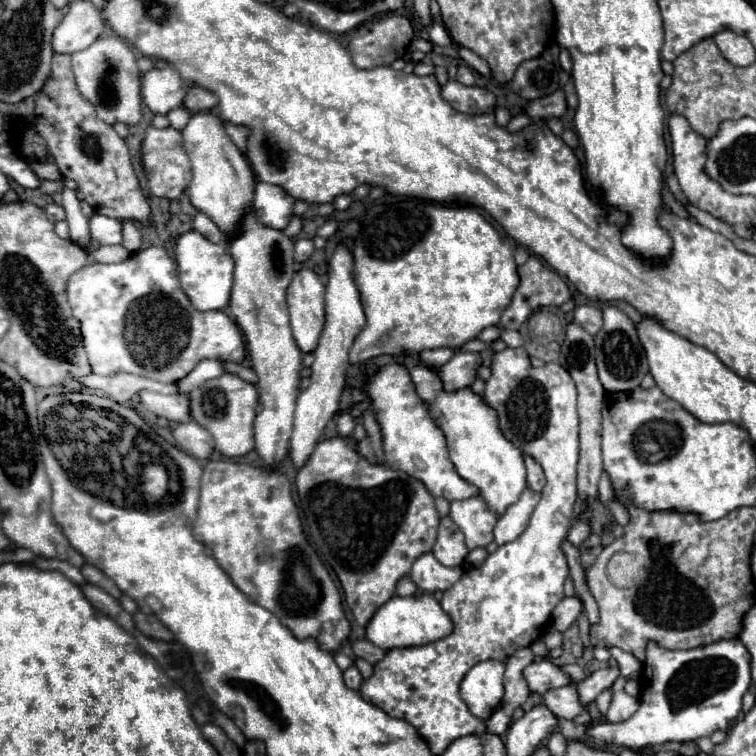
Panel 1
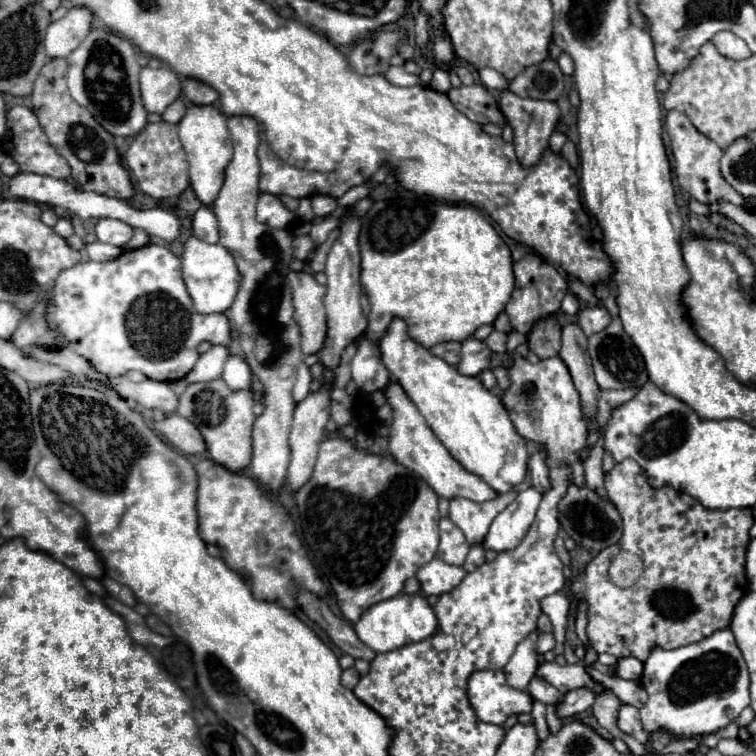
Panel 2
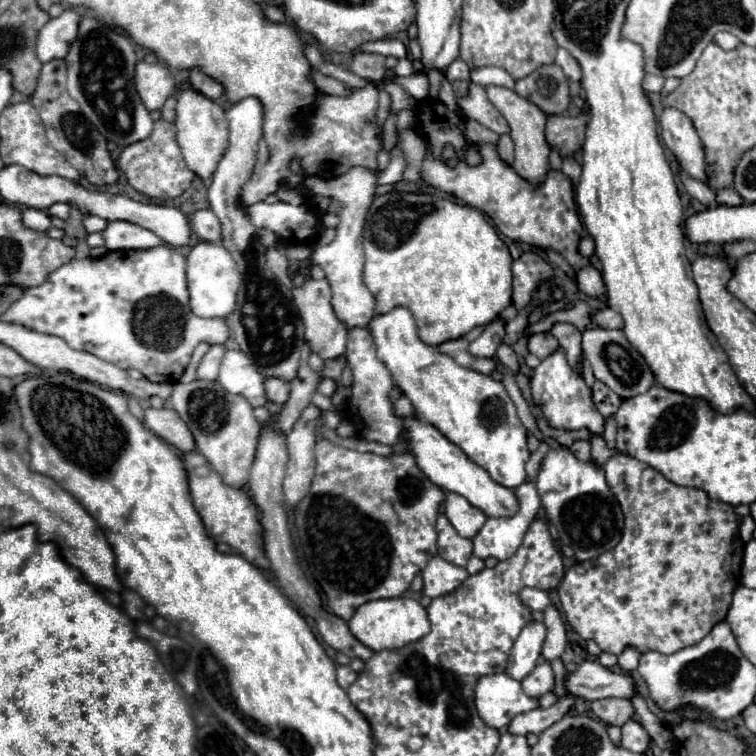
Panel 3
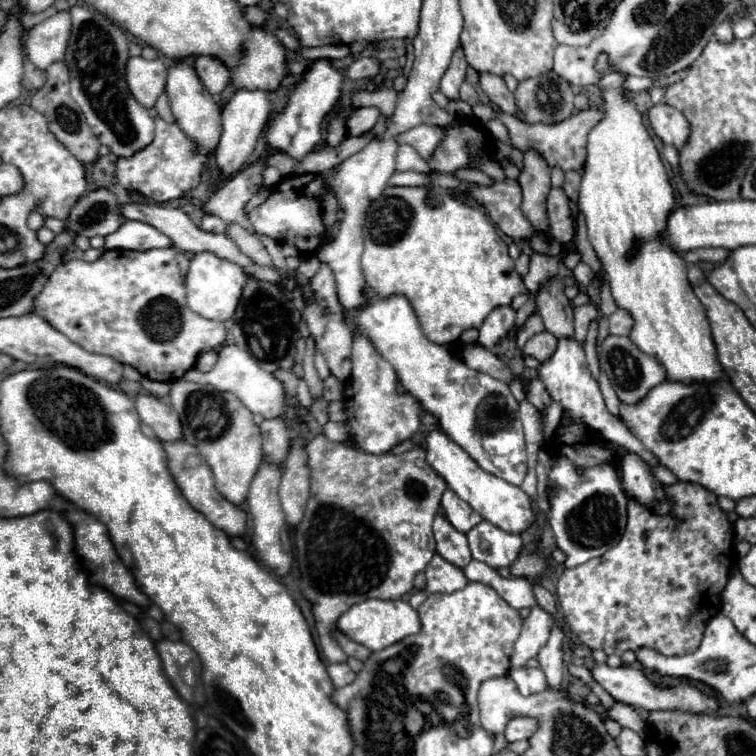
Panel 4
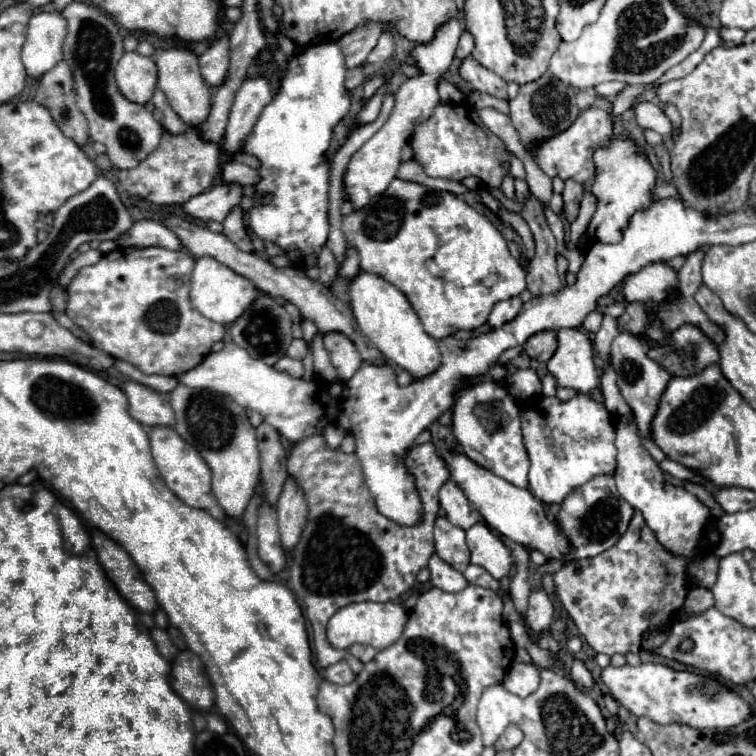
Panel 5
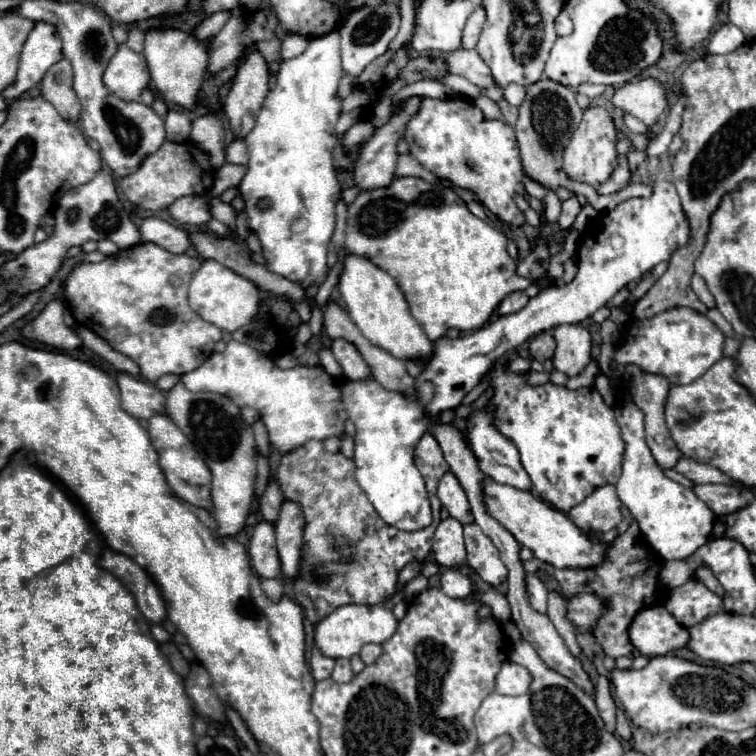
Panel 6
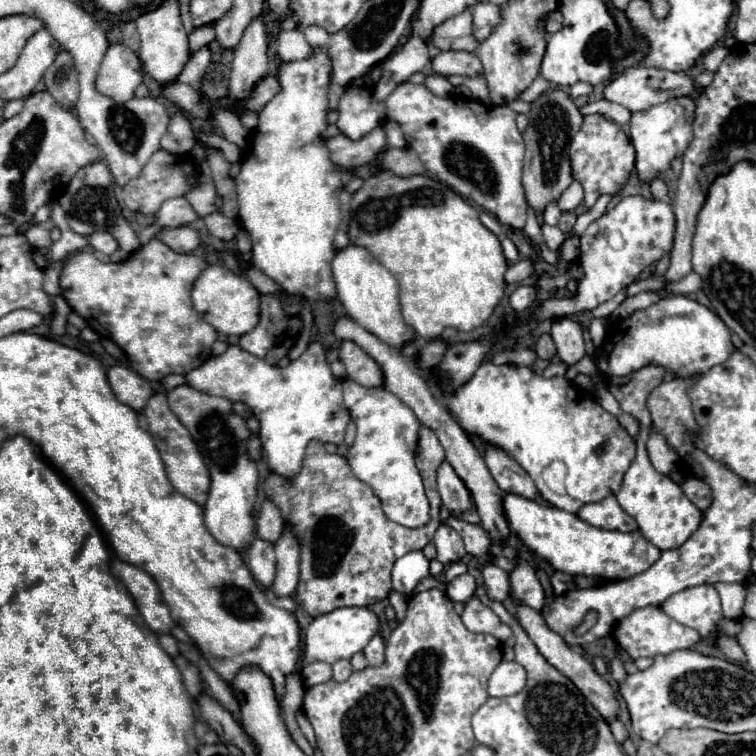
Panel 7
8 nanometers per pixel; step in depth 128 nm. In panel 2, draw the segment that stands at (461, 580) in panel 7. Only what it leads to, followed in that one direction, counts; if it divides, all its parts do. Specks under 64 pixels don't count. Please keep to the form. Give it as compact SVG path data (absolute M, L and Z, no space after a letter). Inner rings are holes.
M430 560L428 564L424 564L416 578L422 586L422 592L426 596L430 594L444 594L444 592L450 592L452 588L456 588L460 584L460 580L466 576L466 570L462 566L450 566L450 564L444 564L442 560Z

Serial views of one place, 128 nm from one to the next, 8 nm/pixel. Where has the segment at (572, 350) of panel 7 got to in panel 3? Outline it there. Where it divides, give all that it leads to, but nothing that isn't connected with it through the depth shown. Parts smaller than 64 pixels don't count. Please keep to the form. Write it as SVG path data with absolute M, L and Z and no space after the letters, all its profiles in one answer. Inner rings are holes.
M556 350L552 356L544 358L538 368L534 368L530 376L530 390L532 390L532 400L536 406L540 406L542 416L546 422L556 428L556 430L590 430L594 434L604 432L604 418L598 414L594 402L592 402L592 392L588 390L586 382L582 380L580 374L576 374L566 356L564 350Z

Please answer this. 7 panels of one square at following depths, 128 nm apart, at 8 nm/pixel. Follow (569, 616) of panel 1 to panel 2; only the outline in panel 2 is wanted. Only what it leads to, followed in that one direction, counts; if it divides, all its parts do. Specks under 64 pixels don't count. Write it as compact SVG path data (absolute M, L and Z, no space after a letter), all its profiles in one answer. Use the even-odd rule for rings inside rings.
M556 592L552 596L546 596L542 600L542 612L550 616L554 626L554 638L556 638L556 654L564 652L564 634L568 624L568 612L570 612L570 598L564 592Z

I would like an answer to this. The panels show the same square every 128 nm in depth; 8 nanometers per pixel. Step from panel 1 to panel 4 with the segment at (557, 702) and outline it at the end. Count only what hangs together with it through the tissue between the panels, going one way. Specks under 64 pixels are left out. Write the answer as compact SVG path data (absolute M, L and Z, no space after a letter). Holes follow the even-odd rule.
M520 668L516 672L510 672L510 676L516 682L522 696L538 694L538 692L548 688L546 676L544 676L544 672L540 668Z

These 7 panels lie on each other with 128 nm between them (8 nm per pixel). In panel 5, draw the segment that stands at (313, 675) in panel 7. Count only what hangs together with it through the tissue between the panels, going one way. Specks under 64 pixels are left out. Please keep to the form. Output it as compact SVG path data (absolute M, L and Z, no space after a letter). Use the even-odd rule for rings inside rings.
M310 436L298 442L288 456L288 474L298 480L304 494L308 496L308 524L302 532L300 542L294 546L290 554L290 590L298 596L298 600L306 604L306 616L314 628L314 650L320 668L328 668L330 664L344 660L348 654L346 650L334 648L326 640L326 624L334 616L334 612L350 602L362 602L362 600L390 602L400 598L416 584L416 574L428 566L430 556L434 554L432 530L434 530L434 520L438 516L438 490L450 478L450 472L444 460L436 454L432 442L410 448L410 452L404 456L402 462L406 470L414 476L416 490L422 500L424 514L422 514L422 522L416 526L400 526L378 512L376 502L364 482L362 464L356 456L356 451L355 454L344 454L342 450L328 448L322 436Z

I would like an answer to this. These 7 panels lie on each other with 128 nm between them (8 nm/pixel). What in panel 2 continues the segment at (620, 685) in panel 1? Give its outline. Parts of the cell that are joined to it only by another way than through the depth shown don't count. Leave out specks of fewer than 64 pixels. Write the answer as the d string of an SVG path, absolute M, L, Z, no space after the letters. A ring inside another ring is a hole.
M622 658L622 660L618 660L618 672L616 672L618 678L638 680L640 672L642 672L642 662L640 660L636 660L636 658ZM622 704L618 710L618 728L626 734L632 734L636 740L640 740L642 744L648 742L648 732L644 732L642 724L640 724L640 716L638 716L638 708L630 706L630 704Z

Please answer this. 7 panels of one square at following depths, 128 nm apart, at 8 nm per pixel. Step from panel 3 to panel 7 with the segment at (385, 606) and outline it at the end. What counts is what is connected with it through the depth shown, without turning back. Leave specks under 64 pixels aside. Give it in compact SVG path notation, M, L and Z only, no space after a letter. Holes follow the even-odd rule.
M336 608L334 612L328 612L324 616L318 616L312 620L312 624L306 630L306 658L304 664L310 664L314 660L322 660L328 664L334 664L340 658L352 658L356 652L362 652L368 640L378 634L380 620L378 616L368 608Z

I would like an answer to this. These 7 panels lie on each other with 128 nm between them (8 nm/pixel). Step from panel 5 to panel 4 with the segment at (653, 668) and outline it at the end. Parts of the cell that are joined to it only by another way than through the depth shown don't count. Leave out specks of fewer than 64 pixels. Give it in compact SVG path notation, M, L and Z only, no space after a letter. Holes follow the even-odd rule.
M596 664L590 670L592 678L616 700L616 702L624 702L630 704L634 708L644 708L648 712L652 710L682 710L682 712L714 712L718 708L718 702L712 696L702 694L698 688L688 686L688 684L680 684L676 688L660 688L654 686L640 668L632 668L632 666L620 666L620 668L610 668L608 664Z

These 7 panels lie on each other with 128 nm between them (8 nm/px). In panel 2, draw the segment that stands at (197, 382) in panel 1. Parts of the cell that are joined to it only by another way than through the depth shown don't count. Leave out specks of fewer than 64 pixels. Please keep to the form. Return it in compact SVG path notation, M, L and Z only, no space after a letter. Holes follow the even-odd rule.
M224 346L210 348L208 352L204 352L200 356L196 366L188 372L188 376L184 380L188 384L192 384L192 382L212 382L212 380L220 378L226 358L228 358L228 348L224 348Z

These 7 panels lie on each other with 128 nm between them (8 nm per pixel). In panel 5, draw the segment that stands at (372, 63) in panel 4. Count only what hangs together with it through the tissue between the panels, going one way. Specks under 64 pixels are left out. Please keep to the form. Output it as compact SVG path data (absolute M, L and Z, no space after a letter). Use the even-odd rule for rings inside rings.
M362 66L352 68L352 70L348 70L348 72L346 72L346 88L348 88L348 90L354 90L354 88L362 86L362 82L364 82L364 80L366 80L366 76L364 76Z

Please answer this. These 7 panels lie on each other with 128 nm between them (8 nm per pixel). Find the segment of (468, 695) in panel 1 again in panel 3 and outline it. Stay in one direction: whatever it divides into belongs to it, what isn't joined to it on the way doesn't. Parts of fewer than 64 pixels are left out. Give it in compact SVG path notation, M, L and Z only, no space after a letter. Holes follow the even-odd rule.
M488 674L476 684L476 708L480 718L492 728L504 728L522 712L538 708L538 700L524 694L518 680L508 674Z

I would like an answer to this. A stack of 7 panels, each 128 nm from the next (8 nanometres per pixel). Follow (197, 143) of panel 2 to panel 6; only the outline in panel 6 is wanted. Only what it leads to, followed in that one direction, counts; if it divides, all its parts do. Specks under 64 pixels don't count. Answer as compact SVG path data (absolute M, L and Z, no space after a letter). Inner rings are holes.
M150 30L146 32L144 56L148 60L152 82L166 102L178 104L184 110L194 110L198 106L198 92L202 88L208 52L202 44L198 44L192 36L180 30Z

